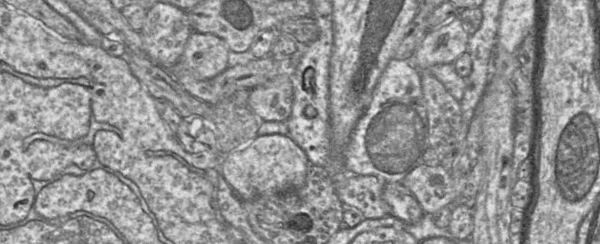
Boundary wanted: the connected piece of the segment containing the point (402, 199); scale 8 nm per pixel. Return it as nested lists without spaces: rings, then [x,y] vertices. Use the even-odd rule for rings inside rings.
[[[386,183],[383,198],[392,207],[395,217],[403,223],[417,223],[425,214],[413,193],[402,183]]]

